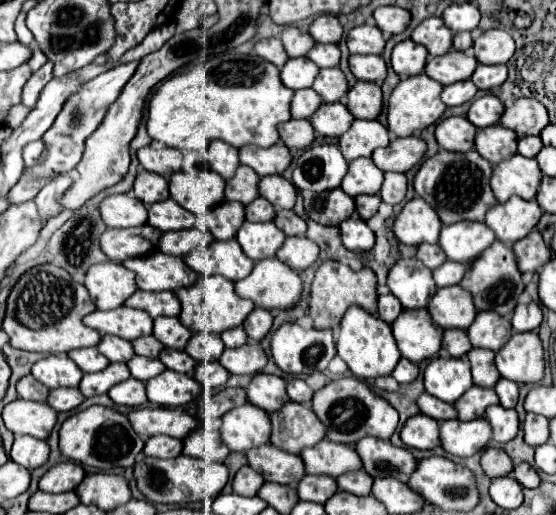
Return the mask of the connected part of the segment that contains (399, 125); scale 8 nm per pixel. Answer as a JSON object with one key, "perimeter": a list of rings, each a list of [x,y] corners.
{"perimeter":[[[424,72],[412,78],[400,80],[388,100],[388,130],[394,132],[396,136],[408,136],[434,124],[446,110],[444,102],[440,100],[440,92],[442,92],[442,84],[428,78]]]}

